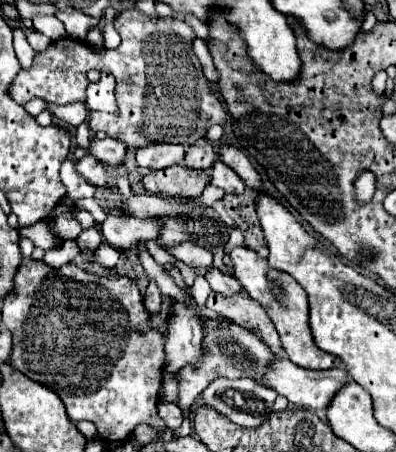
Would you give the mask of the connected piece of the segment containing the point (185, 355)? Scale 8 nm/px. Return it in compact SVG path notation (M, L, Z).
M176 303L176 313L168 321L164 353L164 369L170 373L178 373L186 365L198 367L202 353L202 327L190 307Z

